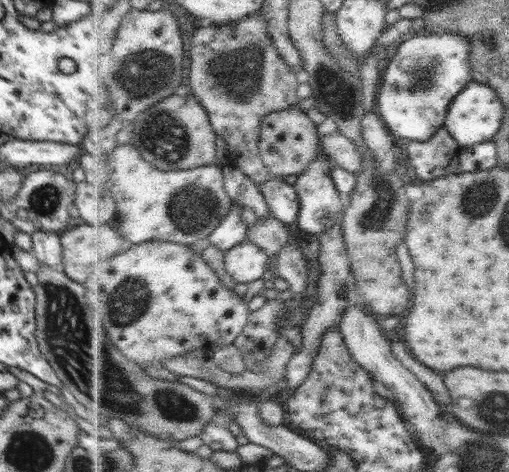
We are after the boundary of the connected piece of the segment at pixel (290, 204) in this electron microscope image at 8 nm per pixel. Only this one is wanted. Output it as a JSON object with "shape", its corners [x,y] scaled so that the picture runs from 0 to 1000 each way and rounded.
{"shape":[[[532,377],[511,398],[532,436],[532,449],[580,485],[595,441],[583,392],[566,390],[558,377]]]}

